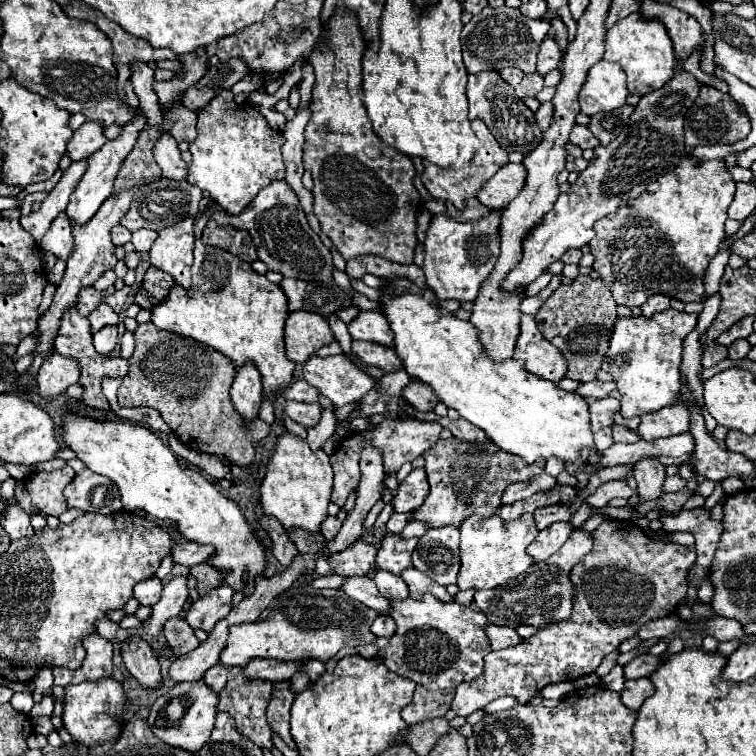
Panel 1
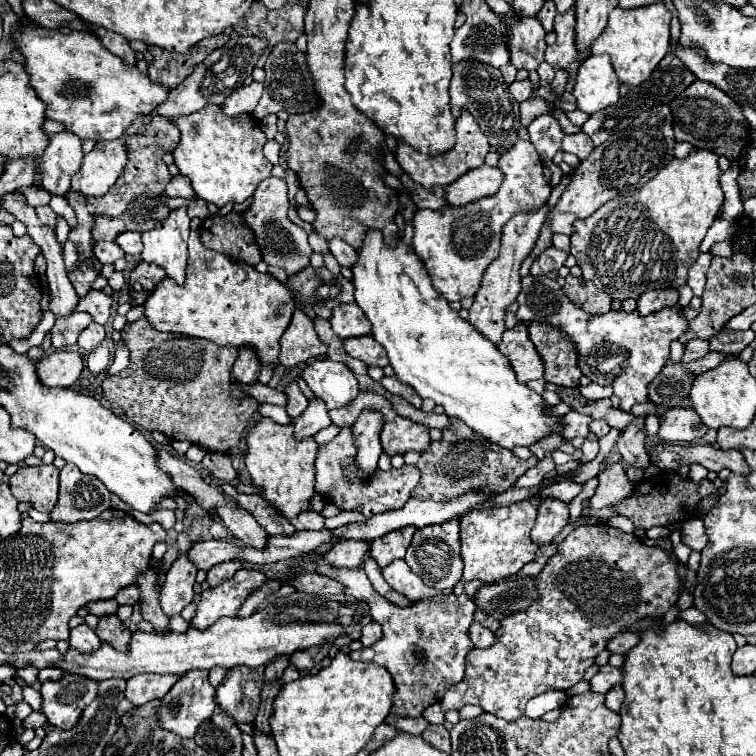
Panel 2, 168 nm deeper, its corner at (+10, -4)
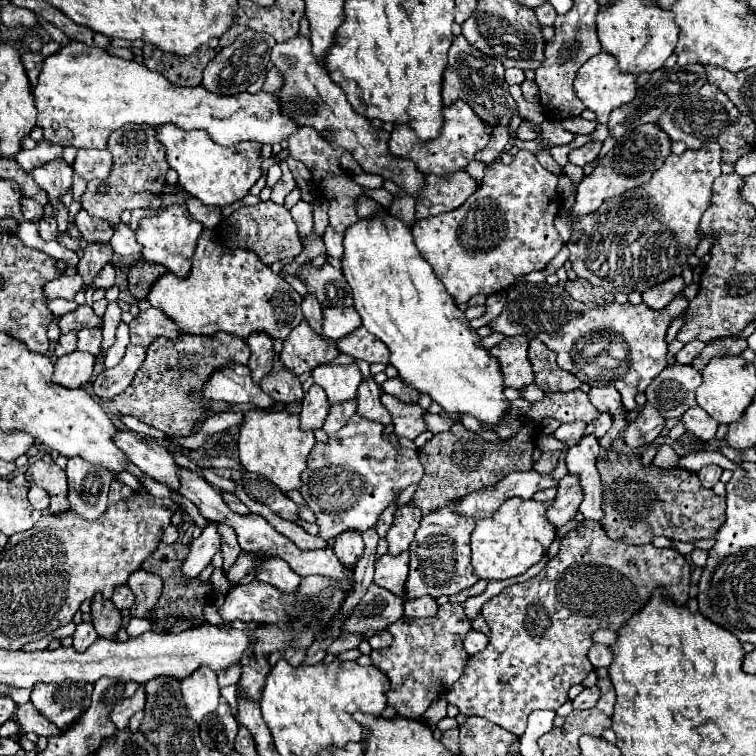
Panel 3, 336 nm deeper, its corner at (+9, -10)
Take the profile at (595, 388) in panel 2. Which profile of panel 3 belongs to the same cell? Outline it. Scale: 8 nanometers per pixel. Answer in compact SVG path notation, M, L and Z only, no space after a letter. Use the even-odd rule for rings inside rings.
M592 387L588 391L588 397L590 397L590 403L598 411L606 411L610 415L614 415L618 407L622 407L620 395L618 395L618 391L614 387Z

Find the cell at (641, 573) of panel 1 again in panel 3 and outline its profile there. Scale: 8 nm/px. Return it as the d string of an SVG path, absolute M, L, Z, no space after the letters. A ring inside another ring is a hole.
M582 521L568 531L562 539L560 551L548 565L532 579L506 587L482 607L482 615L490 627L490 643L486 651L468 659L462 677L448 691L446 701L456 705L464 715L486 717L488 721L504 727L514 735L522 735L526 729L526 717L534 709L556 711L568 701L572 685L582 683L594 669L588 651L594 645L592 633L598 629L624 627L632 615L636 615L652 597L656 589L664 589L666 597L676 605L686 605L690 589L690 563L674 549L656 549L652 545L628 545L614 541L602 531L600 523Z

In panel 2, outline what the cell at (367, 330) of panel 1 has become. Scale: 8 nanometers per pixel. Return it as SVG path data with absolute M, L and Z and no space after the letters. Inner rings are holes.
M353 303L353 305L341 305L337 309L331 311L331 319L329 319L333 331L341 337L359 337L359 335L369 335L371 333L371 325L369 319L365 317L365 313L361 313L361 309Z

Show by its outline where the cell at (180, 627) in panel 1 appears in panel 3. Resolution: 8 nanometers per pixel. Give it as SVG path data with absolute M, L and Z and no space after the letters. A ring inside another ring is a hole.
M138 569L130 575L128 587L136 595L136 601L130 607L130 615L140 617L140 619L150 619L150 615L160 599L160 593L162 593L162 579L154 573Z

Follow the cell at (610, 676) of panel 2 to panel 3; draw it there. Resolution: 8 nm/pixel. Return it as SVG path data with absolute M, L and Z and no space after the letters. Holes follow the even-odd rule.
M586 687L576 699L574 699L574 709L592 709L600 699L598 687Z

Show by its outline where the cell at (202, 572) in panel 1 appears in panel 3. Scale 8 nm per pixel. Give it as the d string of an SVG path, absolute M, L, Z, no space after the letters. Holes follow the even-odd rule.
M240 553L240 557L234 561L234 565L228 569L226 577L228 577L228 583L230 585L238 585L248 573L250 573L250 555L252 553Z

